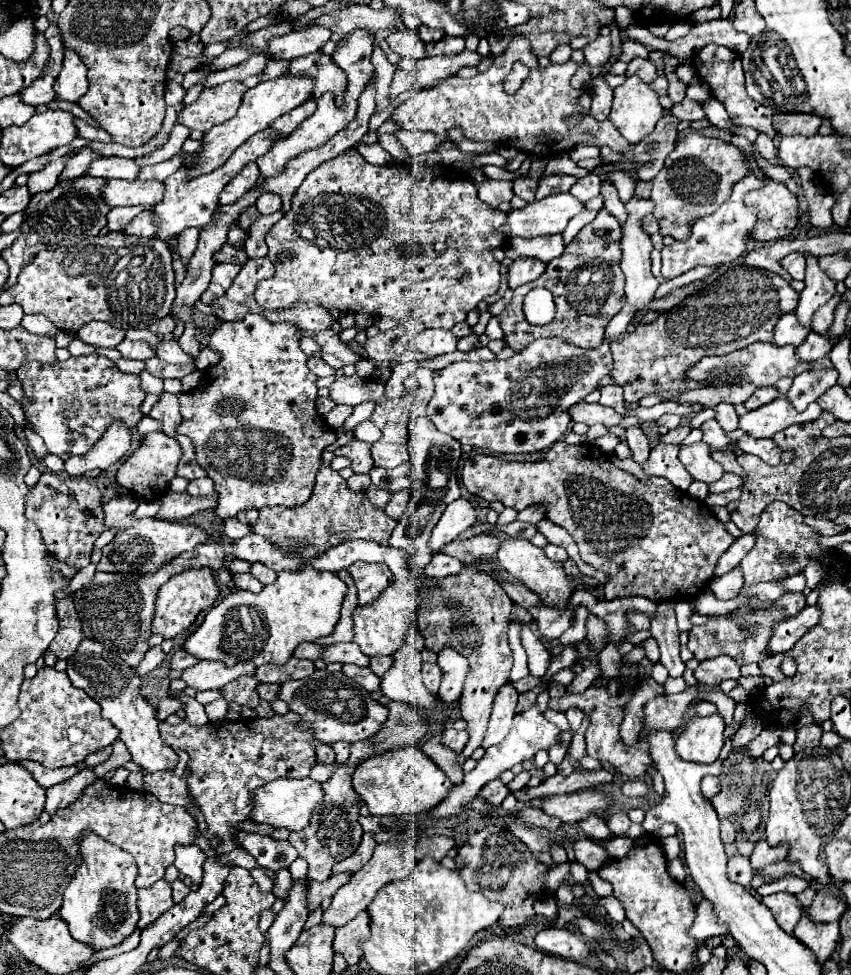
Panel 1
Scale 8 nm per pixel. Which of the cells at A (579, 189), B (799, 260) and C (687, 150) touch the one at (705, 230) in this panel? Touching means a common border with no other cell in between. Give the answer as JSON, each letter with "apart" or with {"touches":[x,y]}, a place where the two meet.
{"A":"apart","B":"apart","C":{"touches":[717,209]}}

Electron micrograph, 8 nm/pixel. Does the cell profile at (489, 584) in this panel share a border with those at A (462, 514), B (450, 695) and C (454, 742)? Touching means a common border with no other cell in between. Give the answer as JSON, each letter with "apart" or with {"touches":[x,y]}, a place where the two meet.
{"A":"apart","B":{"touches":[465,658]},"C":{"touches":[466,742]}}

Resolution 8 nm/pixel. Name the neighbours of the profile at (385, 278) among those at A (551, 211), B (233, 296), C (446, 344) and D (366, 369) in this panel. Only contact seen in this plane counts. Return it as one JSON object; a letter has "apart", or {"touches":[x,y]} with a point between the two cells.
{"A":{"touches":[500,226]},"B":{"touches":[263,279]},"C":{"touches":[439,327]},"D":"apart"}

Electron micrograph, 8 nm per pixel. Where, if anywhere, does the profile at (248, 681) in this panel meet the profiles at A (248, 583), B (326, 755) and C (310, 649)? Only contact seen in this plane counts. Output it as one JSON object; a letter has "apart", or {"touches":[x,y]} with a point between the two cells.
{"A":"apart","B":"apart","C":"apart"}

